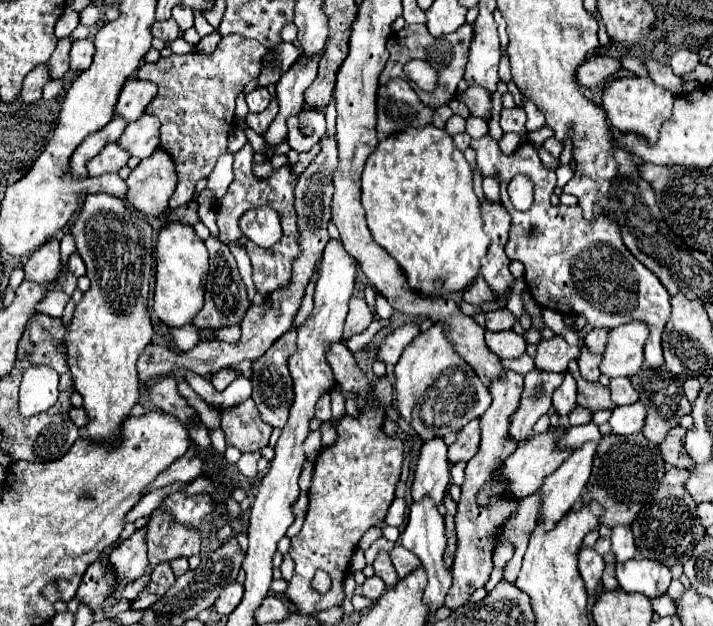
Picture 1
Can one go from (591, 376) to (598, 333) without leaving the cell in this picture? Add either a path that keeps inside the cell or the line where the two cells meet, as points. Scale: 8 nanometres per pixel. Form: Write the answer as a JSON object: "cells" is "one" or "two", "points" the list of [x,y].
{"cells":"two","points":[[584,347],[586,347],[590,352],[601,355]]}

